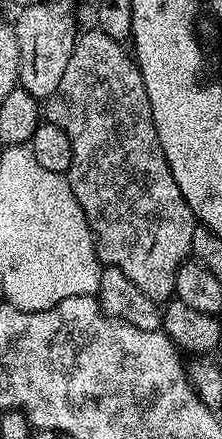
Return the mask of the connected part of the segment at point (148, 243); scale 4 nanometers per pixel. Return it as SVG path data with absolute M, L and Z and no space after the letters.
M96 30L82 31L71 50L71 58L67 61L67 70L63 70L63 79L60 80L59 86L55 86L55 94L51 94L49 99L44 101L43 116L48 123L59 126L59 130L63 130L63 134L67 134L67 138L71 138L73 157L67 179L87 222L91 226L97 259L101 261L102 265L123 270L123 274L127 274L127 278L131 278L131 282L135 282L135 286L139 286L139 290L143 290L143 294L147 294L147 298L158 302L168 302L174 299L175 274L179 274L179 266L190 259L191 234L199 227L199 221L194 216L191 206L187 206L187 198L183 198L179 186L175 183L175 174L171 174L171 166L167 166L163 146L159 146L159 134L155 134L155 122L151 118L151 106L147 98L147 86L143 86L143 74L137 69L137 61L127 51L126 45L120 40L107 38L107 34Z

